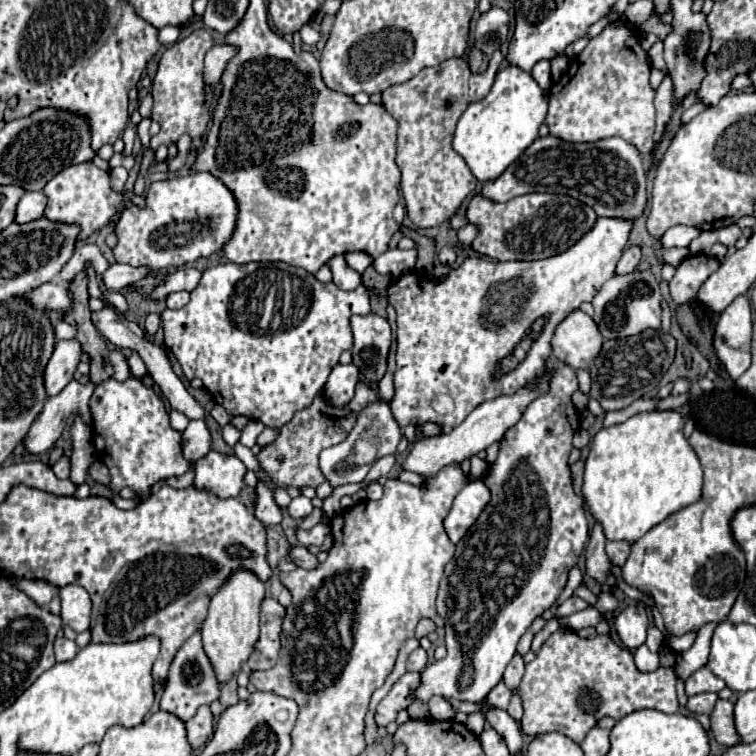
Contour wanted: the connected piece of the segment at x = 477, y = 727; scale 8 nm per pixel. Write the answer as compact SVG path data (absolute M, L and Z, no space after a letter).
M476 711L468 715L466 726L475 735L480 735L484 729L486 718L483 711Z

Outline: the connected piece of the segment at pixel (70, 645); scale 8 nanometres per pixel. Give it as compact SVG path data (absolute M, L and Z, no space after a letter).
M58 637L54 643L54 653L56 653L56 661L70 661L76 657L78 645L66 637Z

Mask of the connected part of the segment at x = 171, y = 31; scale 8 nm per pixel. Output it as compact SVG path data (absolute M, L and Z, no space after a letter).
M164 27L164 29L160 29L160 33L158 33L158 39L160 39L160 43L174 43L176 39L180 37L180 29L178 27Z

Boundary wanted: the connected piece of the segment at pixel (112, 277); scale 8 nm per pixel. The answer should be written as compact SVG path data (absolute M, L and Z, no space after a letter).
M114 263L106 273L104 273L104 283L110 291L122 289L126 285L132 285L140 279L150 275L150 267L132 267L124 263Z

